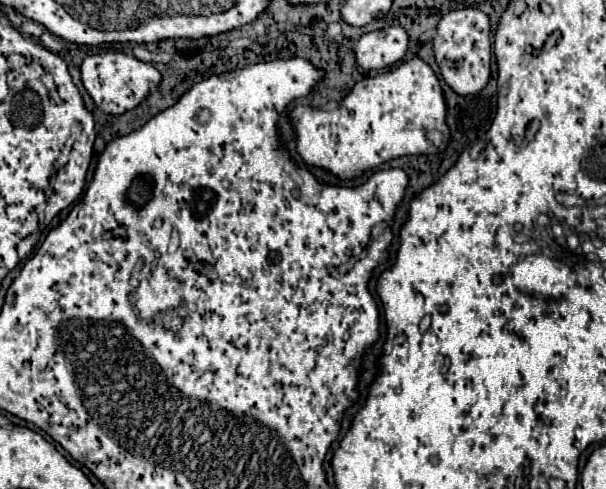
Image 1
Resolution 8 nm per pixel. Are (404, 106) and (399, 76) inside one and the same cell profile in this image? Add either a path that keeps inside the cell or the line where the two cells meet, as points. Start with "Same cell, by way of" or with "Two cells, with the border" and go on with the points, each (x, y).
Same cell, by way of (405, 91)

